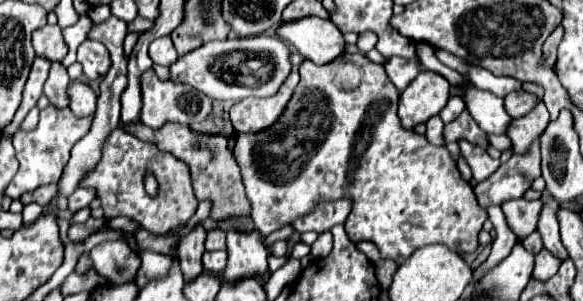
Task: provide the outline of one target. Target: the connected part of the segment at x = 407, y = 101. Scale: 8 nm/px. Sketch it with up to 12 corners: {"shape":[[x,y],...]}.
{"shape":[[420,72],[400,94],[406,130],[448,102],[450,82]]}

